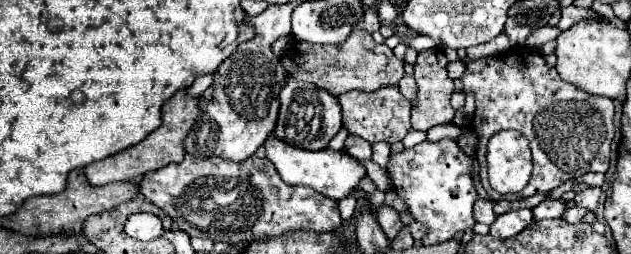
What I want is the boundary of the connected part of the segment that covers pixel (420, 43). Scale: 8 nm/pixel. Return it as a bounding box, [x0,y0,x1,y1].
[408,35,436,51]

